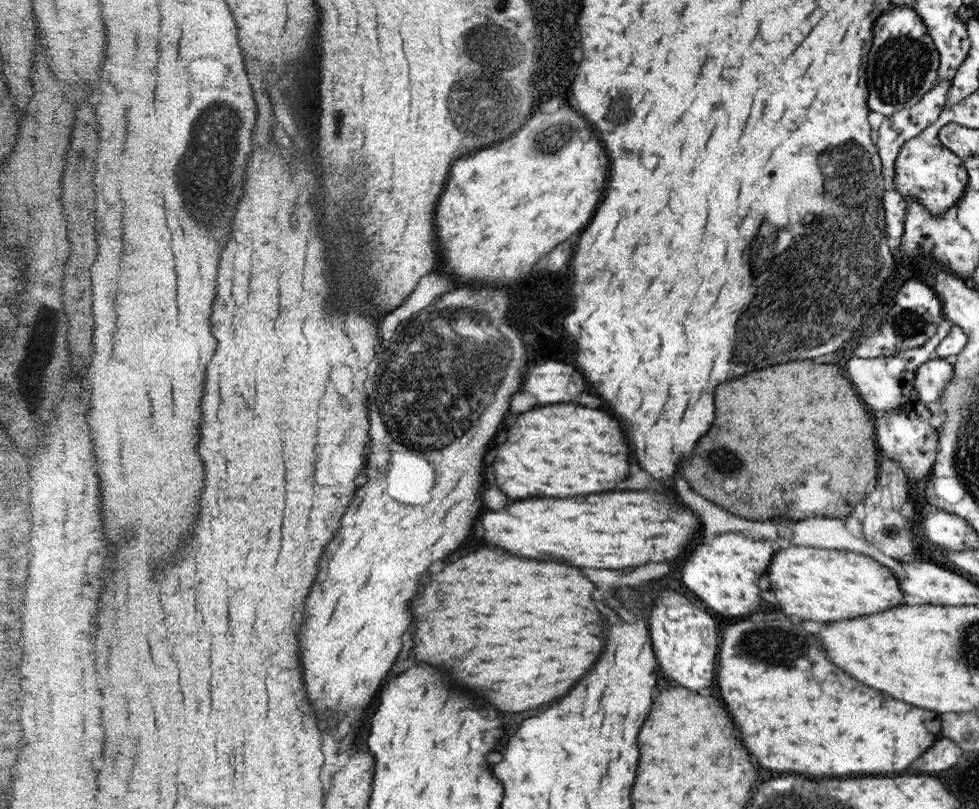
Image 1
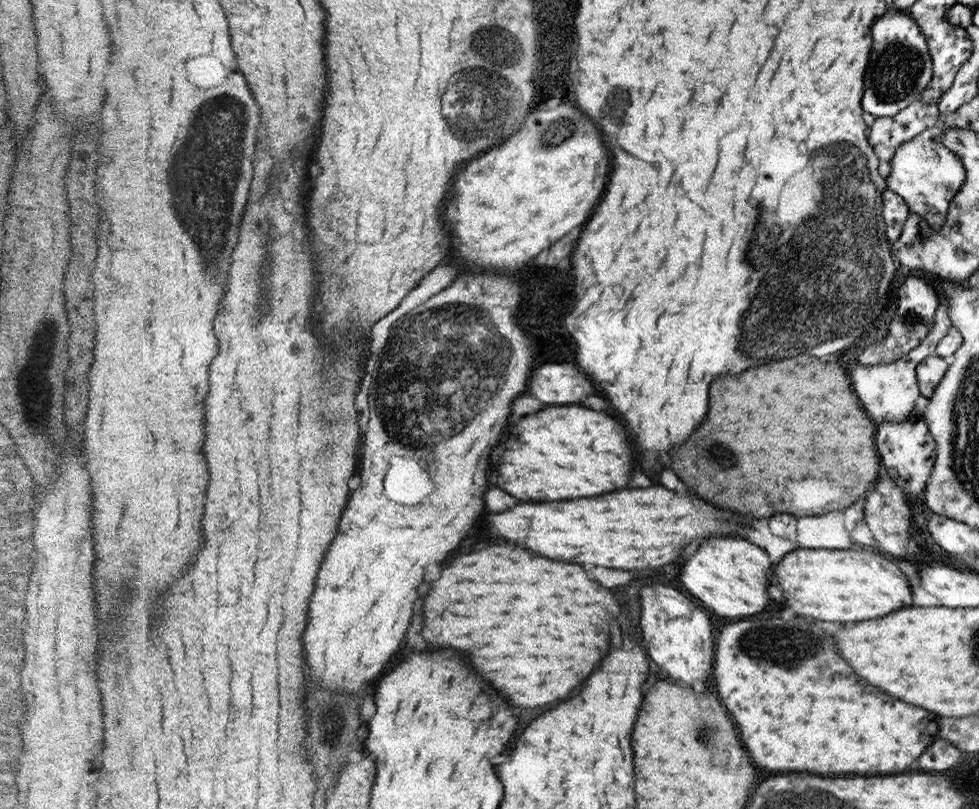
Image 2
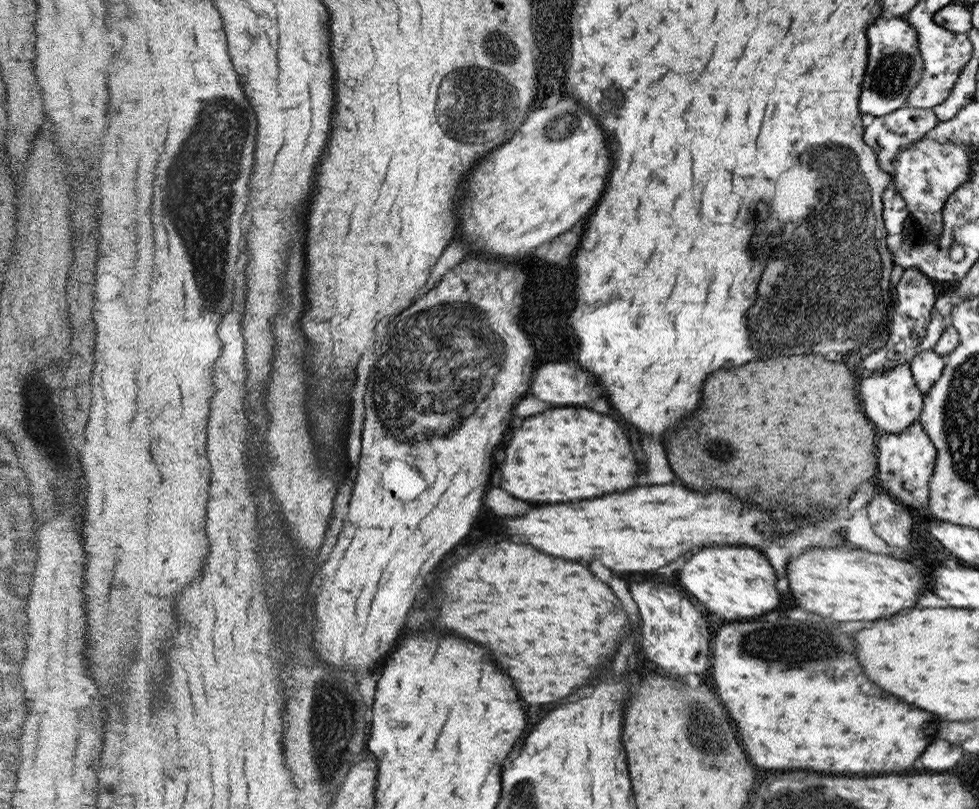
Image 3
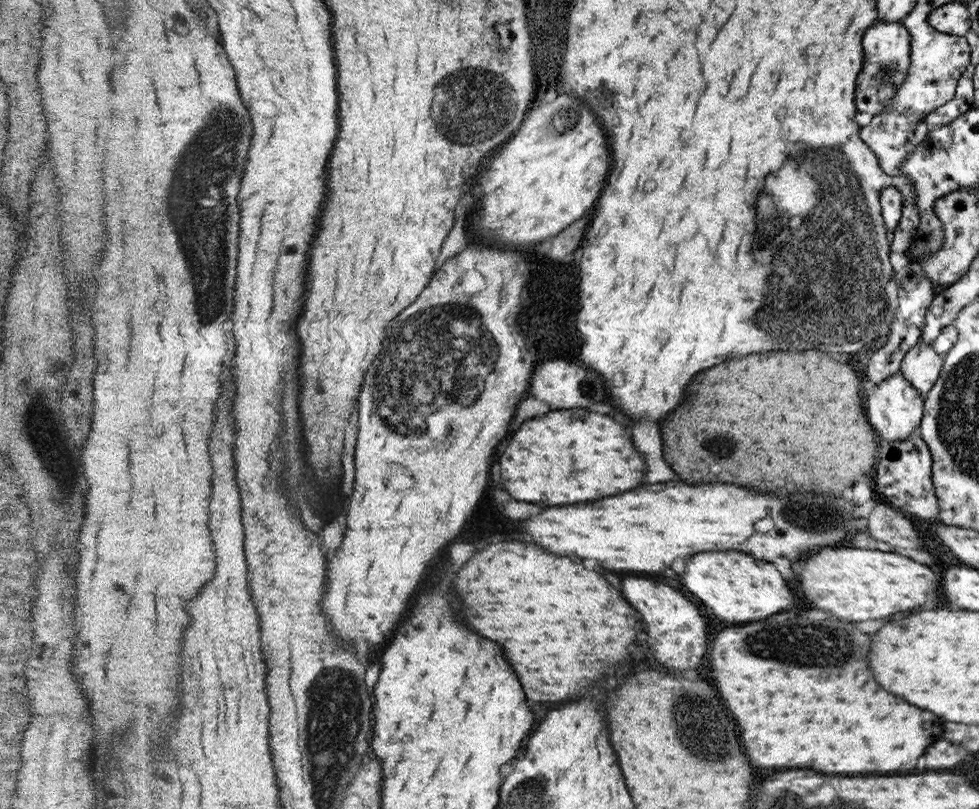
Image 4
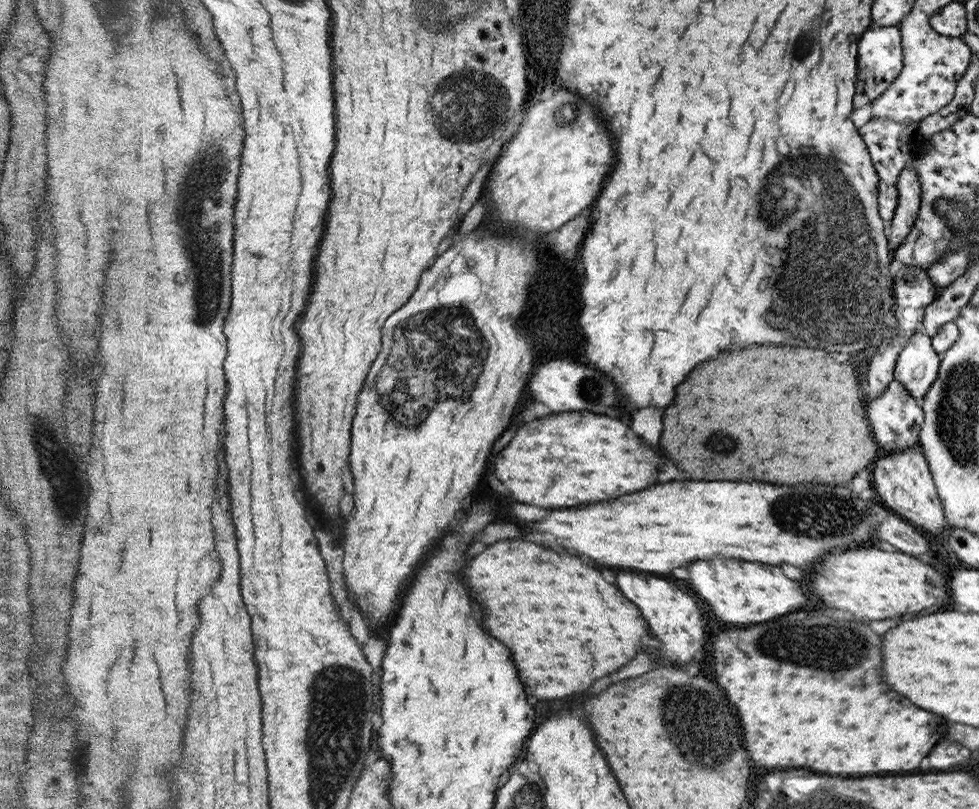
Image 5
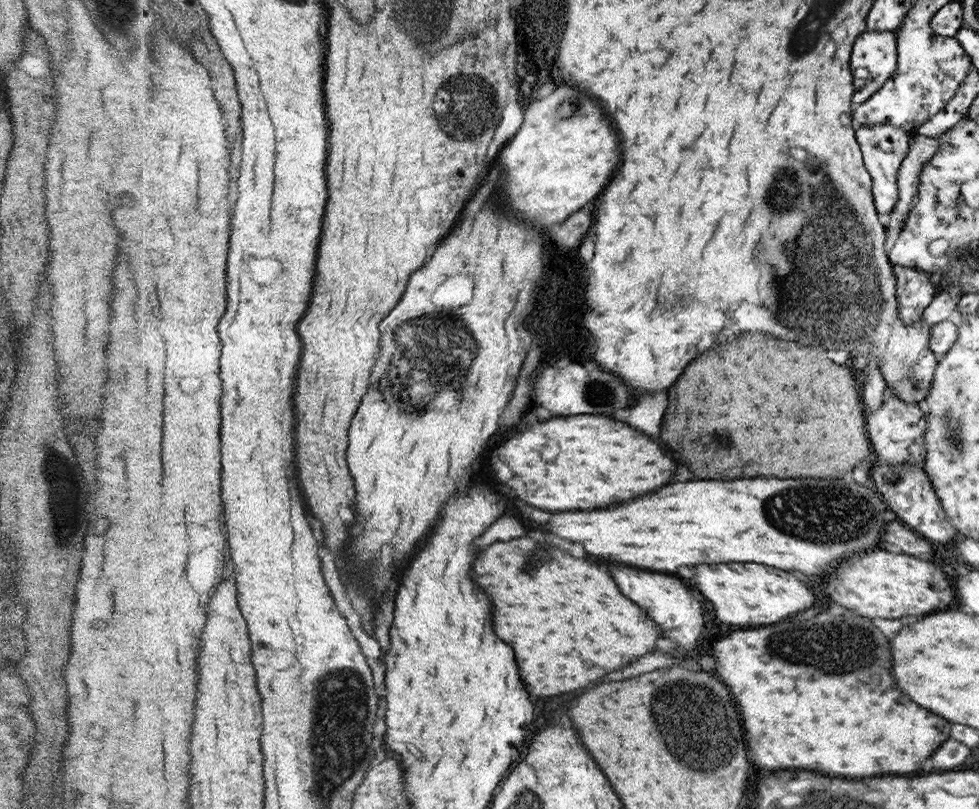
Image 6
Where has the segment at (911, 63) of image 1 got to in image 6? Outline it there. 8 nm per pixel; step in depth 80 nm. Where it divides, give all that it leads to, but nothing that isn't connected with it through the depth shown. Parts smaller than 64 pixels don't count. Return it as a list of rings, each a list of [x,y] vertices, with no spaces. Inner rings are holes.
[[[866,30],[853,45],[854,104],[861,105],[874,93],[879,93],[884,82],[892,78],[898,68],[896,31]]]

